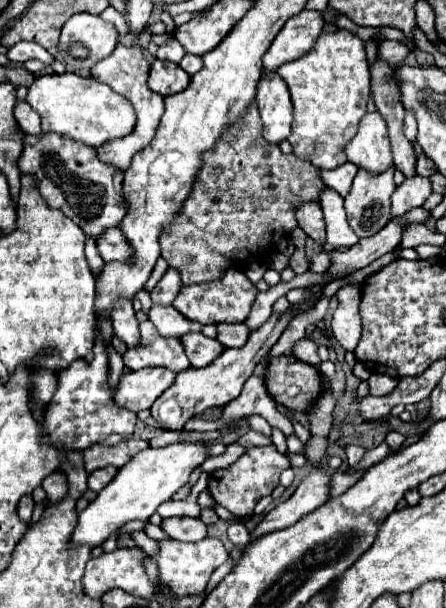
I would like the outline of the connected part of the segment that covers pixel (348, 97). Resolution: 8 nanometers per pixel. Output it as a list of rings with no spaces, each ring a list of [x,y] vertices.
[[[322,30],[310,52],[280,66],[278,74],[284,78],[294,106],[292,132],[288,136],[294,154],[316,168],[342,166],[346,162],[344,148],[354,138],[370,98],[366,42],[348,30]]]

